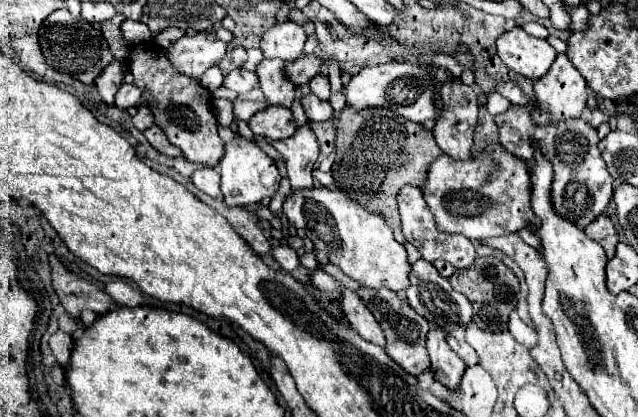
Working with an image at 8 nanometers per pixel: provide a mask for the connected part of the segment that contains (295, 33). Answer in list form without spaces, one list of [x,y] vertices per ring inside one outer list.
[[[287,21],[287,23],[275,23],[261,39],[261,51],[267,59],[281,59],[281,61],[295,61],[303,55],[303,43],[307,35],[305,31]]]

